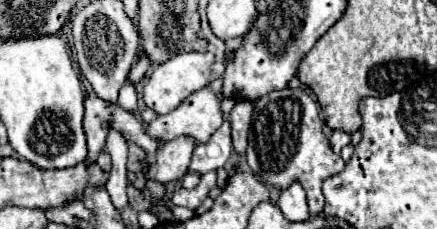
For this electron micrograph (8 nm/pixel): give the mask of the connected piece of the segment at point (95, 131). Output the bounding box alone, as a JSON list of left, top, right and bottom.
[84,93,160,163]

